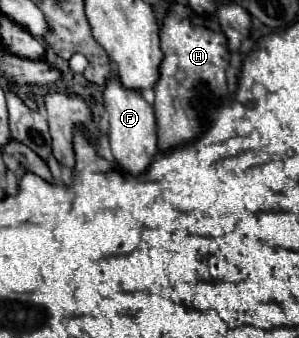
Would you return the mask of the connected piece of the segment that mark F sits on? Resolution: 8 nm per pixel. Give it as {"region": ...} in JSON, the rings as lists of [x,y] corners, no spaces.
{"region":[[[115,75],[109,79],[103,97],[105,97],[105,107],[109,111],[109,141],[111,141],[113,157],[125,173],[137,177],[149,169],[155,155],[159,153],[153,107],[141,97],[139,91],[123,89]]]}

